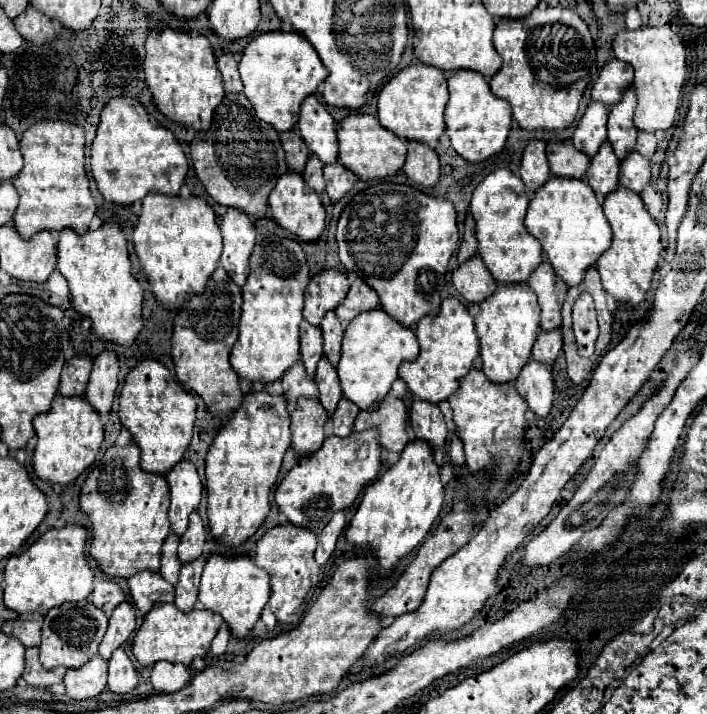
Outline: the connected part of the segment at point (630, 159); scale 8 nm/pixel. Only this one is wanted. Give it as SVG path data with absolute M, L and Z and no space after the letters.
M630 153L620 165L620 185L640 195L648 183L650 183L650 161L640 153Z

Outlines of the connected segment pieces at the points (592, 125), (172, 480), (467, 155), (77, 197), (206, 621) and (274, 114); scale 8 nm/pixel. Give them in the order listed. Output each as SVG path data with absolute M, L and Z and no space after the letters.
M590 103L584 117L580 119L576 131L574 131L574 147L588 157L594 157L598 153L600 145L608 139L606 137L606 119L608 119L608 107L602 103Z
M180 461L168 475L166 481L170 485L170 525L172 531L180 537L188 527L188 517L198 509L202 499L202 481L192 463Z
M454 71L448 77L448 91L450 101L446 105L446 135L450 137L454 151L470 163L480 163L502 153L512 127L510 105L494 97L488 81L476 71Z
M40 121L24 131L20 139L20 151L24 155L24 167L12 181L20 195L14 215L14 227L18 229L20 237L30 239L42 229L72 229L78 235L86 233L96 213L96 205L90 195L84 169L84 131L66 121Z
M174 603L166 605L154 605L154 609L144 617L144 623L140 631L134 637L132 643L132 653L136 661L144 667L152 667L158 661L168 661L168 663L182 663L186 667L192 665L196 657L206 659L210 651L210 643L218 633L218 627L222 625L222 617L218 613L210 613L204 609L194 609L190 613L178 611Z
M272 31L254 37L238 63L240 77L244 83L244 95L256 111L256 117L272 125L278 133L294 129L298 123L300 105L308 95L314 95L328 73L322 65L314 47L302 39L300 33Z

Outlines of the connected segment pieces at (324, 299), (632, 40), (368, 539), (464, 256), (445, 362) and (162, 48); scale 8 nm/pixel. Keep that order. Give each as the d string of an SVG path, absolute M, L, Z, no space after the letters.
M330 269L312 277L306 287L306 301L302 309L304 319L312 325L320 325L322 317L342 303L348 293L348 287L350 281L342 271Z
M640 27L636 31L620 31L612 43L616 59L626 61L634 69L634 91L638 97L634 125L640 131L666 131L676 121L680 91L686 77L686 51L682 39L670 27Z
M412 441L400 453L400 459L382 473L364 491L364 497L346 531L346 543L370 549L378 559L378 575L392 577L402 557L414 551L428 535L444 501L444 485L440 483L440 469L434 463L430 445Z
M468 213L466 221L464 221L464 239L460 243L458 249L458 265L466 263L468 259L472 259L476 255L476 237L474 237L474 219Z
M446 297L436 317L424 317L416 325L416 337L420 343L420 355L416 361L404 363L398 377L416 399L428 403L446 401L458 389L460 379L472 369L472 361L480 353L474 321L460 299Z
M170 27L162 33L150 33L146 39L144 59L146 85L154 97L154 105L164 117L194 131L210 129L210 121L218 103L226 95L216 57L210 41L198 33L180 33Z

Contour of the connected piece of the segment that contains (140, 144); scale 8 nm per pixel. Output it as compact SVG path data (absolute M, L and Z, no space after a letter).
M114 97L100 115L100 125L90 151L90 171L106 203L134 205L148 193L176 197L186 173L188 161L174 135L150 123L146 109L134 97Z

